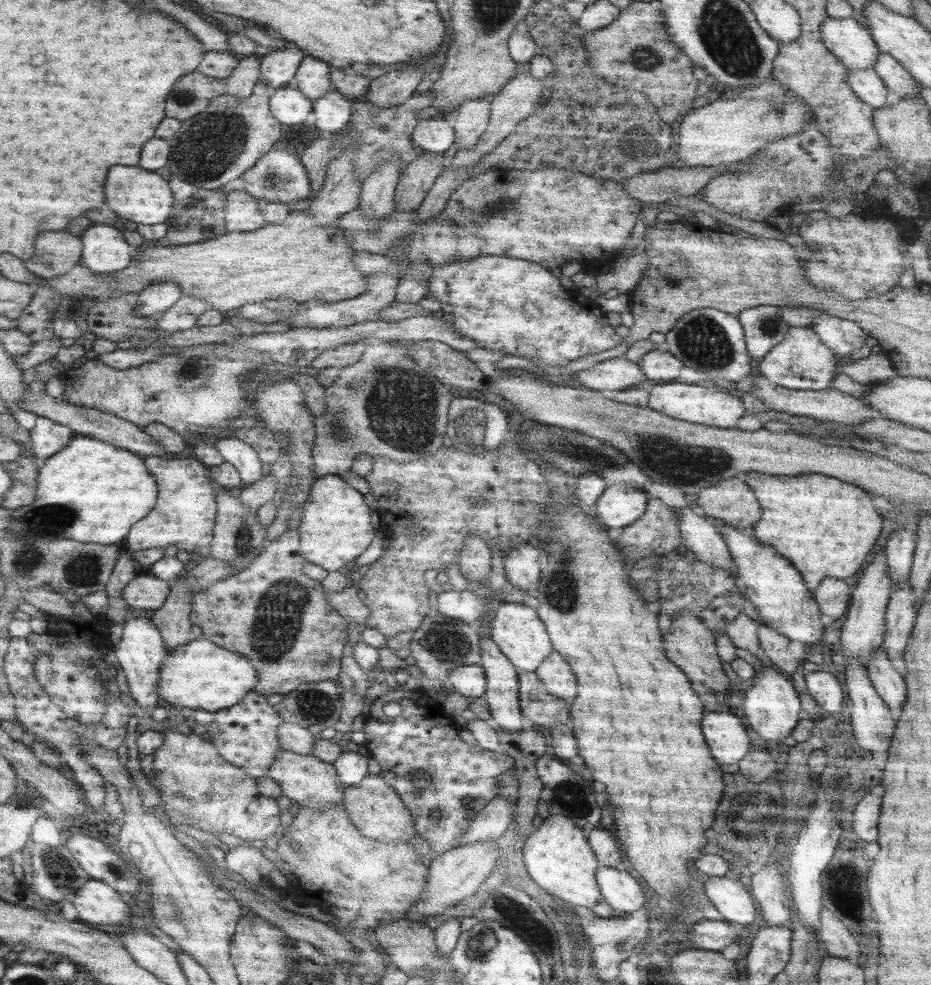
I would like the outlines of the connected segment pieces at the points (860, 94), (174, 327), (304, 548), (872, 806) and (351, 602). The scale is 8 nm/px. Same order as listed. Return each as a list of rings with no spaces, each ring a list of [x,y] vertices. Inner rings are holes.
[[[857,70],[857,72],[849,72],[847,74],[849,86],[855,92],[855,96],[867,104],[871,110],[879,110],[885,108],[885,94],[887,94],[887,86],[883,84],[883,80],[877,76],[875,70]]]
[[[183,294],[167,312],[159,314],[157,326],[155,330],[163,330],[163,332],[183,332],[189,328],[197,326],[199,316],[209,308],[207,300],[203,298],[195,298],[189,294]]]
[[[339,476],[319,478],[311,486],[299,522],[299,552],[307,562],[303,574],[309,580],[321,582],[327,574],[337,572],[345,564],[353,566],[353,560],[365,552],[375,534],[377,530],[371,526],[371,510],[365,506],[363,496],[349,488]]]
[[[867,794],[861,798],[853,808],[853,822],[851,828],[855,836],[863,842],[875,842],[877,836],[877,816],[879,816],[881,798]]]
[[[353,584],[349,588],[345,588],[343,592],[337,594],[327,594],[325,600],[327,604],[339,614],[343,616],[343,620],[347,620],[347,624],[367,624],[369,620],[369,608],[357,598],[359,588],[355,588]]]

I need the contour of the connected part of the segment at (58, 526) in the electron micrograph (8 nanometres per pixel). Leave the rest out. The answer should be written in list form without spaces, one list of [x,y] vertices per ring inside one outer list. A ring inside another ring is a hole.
[[[39,416],[35,420],[35,426],[29,428],[31,458],[35,460],[35,466],[39,468],[35,500],[29,506],[17,508],[11,512],[13,524],[9,532],[11,536],[27,544],[35,544],[37,540],[69,538],[81,544],[89,542],[89,544],[101,544],[101,546],[115,546],[115,542],[125,538],[133,522],[143,520],[153,510],[157,502],[157,484],[137,454],[125,452],[121,448],[115,448],[115,444],[99,442],[95,438],[87,438],[81,434],[73,438],[71,434],[73,430],[69,430],[67,426],[61,426],[43,416]]]

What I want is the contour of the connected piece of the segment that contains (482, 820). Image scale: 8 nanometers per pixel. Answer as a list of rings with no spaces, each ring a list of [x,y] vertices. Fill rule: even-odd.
[[[497,794],[483,810],[477,812],[473,822],[469,824],[471,828],[467,828],[465,836],[461,838],[461,846],[477,840],[497,840],[507,832],[511,822],[513,822],[513,802]]]

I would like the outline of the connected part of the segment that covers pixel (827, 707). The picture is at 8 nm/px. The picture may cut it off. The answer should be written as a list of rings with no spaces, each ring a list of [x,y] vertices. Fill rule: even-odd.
[[[811,672],[805,674],[805,690],[807,694],[819,704],[825,712],[839,712],[845,700],[845,688],[841,682],[837,682],[835,676],[829,672]]]

